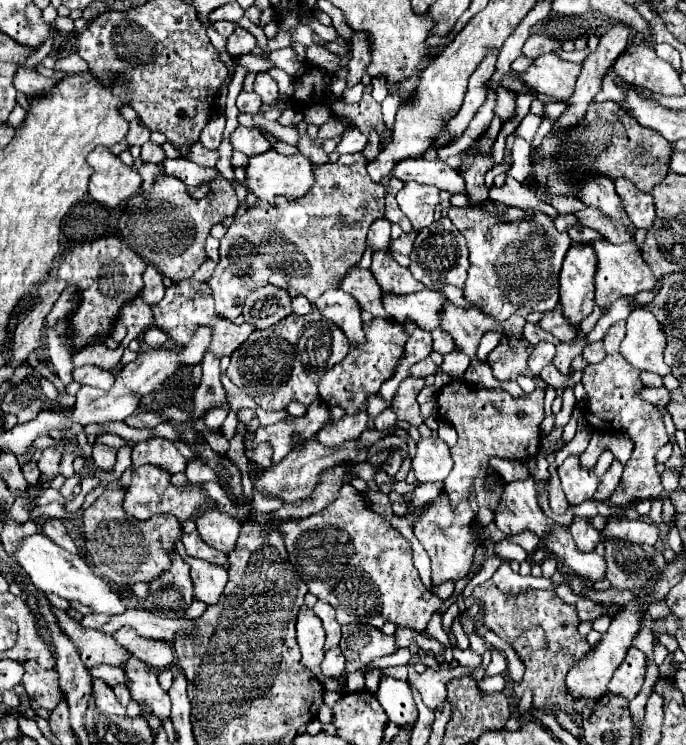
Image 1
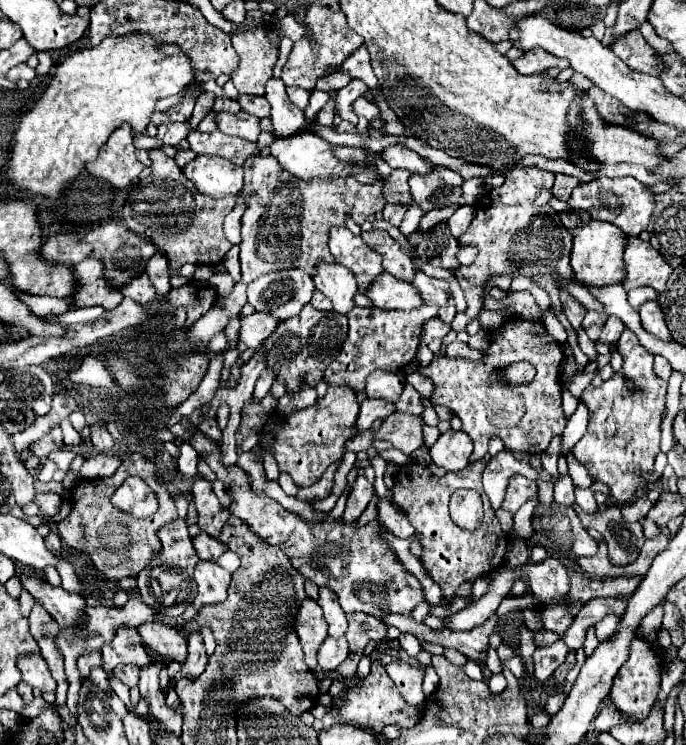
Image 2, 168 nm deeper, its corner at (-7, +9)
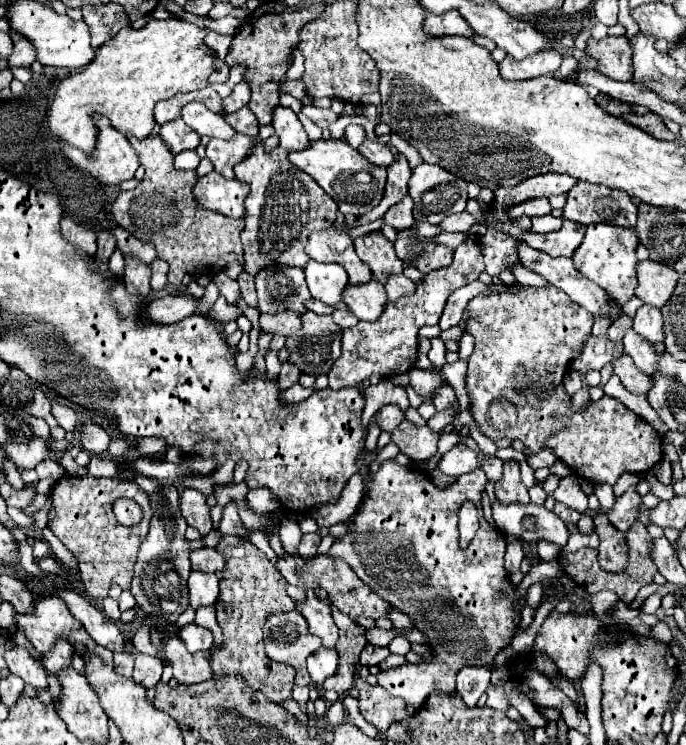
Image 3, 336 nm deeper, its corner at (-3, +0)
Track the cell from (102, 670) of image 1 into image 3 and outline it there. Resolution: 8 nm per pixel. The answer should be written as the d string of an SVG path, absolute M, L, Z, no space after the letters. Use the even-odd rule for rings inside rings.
M57 640L55 648L43 656L43 668L47 672L61 672L65 666L71 666L75 648L67 640Z

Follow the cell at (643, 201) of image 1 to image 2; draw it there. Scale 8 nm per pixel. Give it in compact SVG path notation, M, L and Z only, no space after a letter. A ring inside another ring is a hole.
M617 177L617 179L595 179L591 183L581 183L573 189L571 197L569 197L569 205L571 207L577 207L581 211L587 211L587 213L597 213L599 209L601 211L611 211L613 215L613 225L621 227L627 235L639 235L647 223L649 223L649 217L651 217L651 211L653 211L653 193L649 193L637 179L633 177Z

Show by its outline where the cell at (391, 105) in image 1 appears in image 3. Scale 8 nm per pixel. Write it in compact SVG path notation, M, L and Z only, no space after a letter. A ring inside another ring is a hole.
M263 142L255 144L253 152L235 166L235 176L251 188L245 200L245 228L241 232L245 250L243 270L249 276L255 276L259 268L267 268L267 264L305 268L311 260L305 252L307 236L333 226L339 212L337 202L331 200L331 196L309 174L293 168L287 160L287 150L275 148L265 152Z

